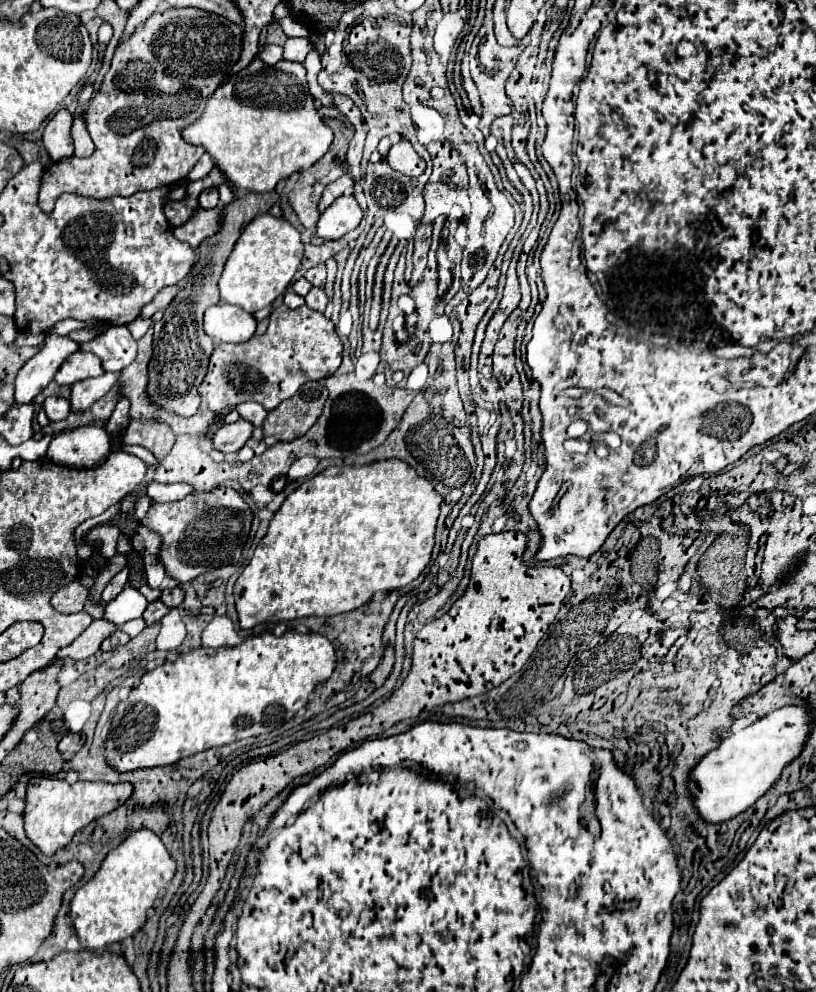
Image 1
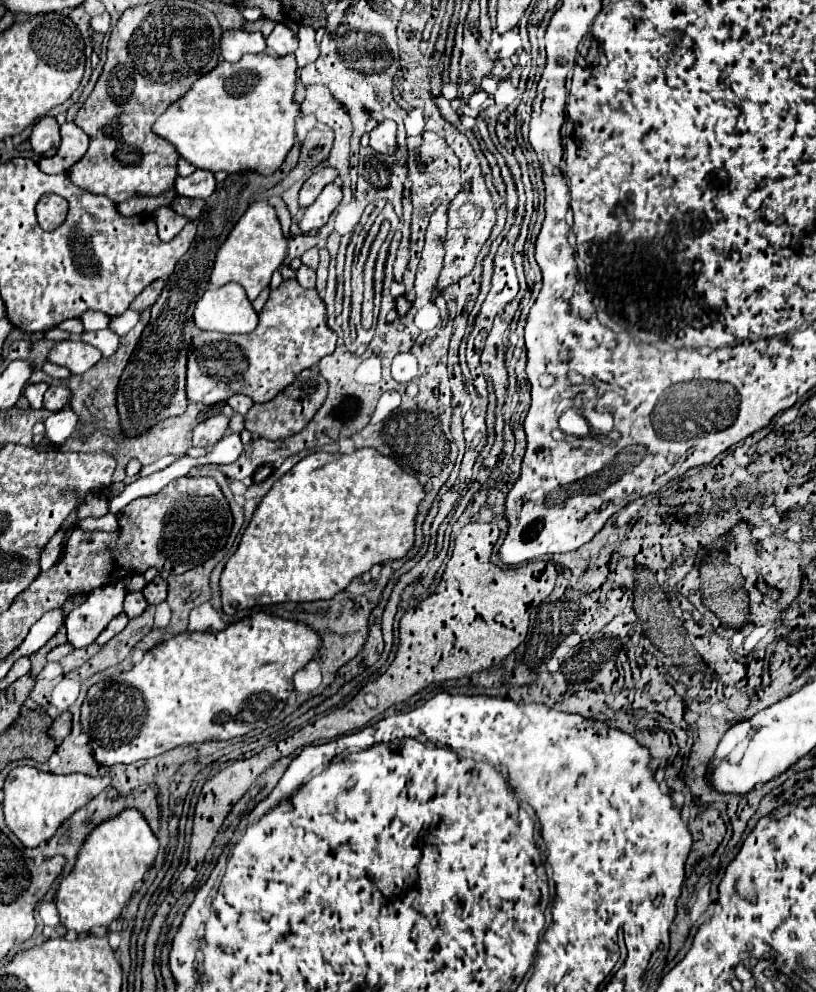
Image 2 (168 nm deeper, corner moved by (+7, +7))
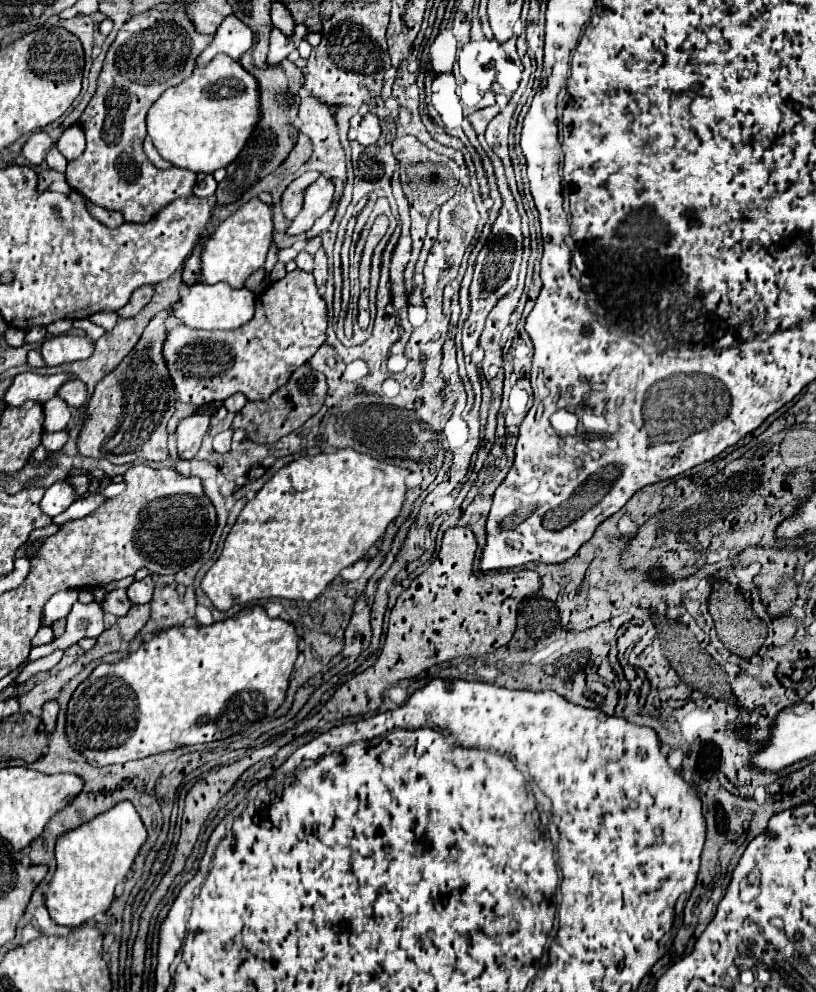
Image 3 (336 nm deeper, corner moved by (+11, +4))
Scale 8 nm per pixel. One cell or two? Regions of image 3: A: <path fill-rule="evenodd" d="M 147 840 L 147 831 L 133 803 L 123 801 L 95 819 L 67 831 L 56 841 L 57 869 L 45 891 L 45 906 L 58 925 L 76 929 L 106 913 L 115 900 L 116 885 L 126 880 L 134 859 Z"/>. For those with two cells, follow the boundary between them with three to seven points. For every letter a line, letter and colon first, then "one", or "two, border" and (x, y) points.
A: one

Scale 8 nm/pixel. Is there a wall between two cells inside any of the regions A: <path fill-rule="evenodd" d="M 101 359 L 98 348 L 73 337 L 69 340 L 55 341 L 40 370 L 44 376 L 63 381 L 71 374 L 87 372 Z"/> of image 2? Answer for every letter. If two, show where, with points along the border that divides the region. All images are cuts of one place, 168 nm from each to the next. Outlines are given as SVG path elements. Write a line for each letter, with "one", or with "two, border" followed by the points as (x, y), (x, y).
A: two, border (47, 359), (65, 367), (71, 373)

